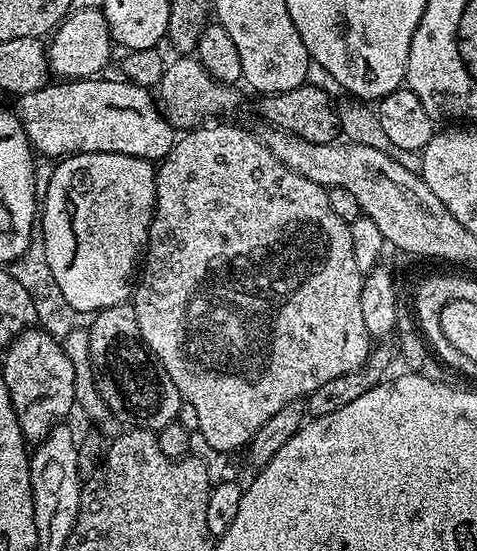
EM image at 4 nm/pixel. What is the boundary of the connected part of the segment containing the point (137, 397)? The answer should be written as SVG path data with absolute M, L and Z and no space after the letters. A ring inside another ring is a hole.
M124 302L105 307L97 312L88 330L93 375L105 410L123 419L131 428L155 433L175 422L183 403L182 395L144 341L133 306Z

